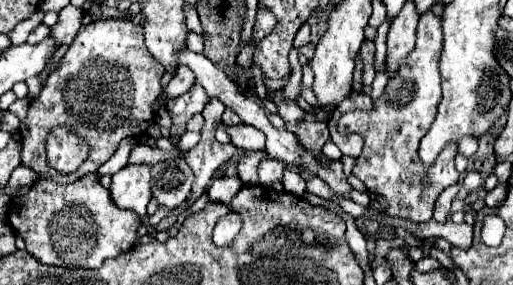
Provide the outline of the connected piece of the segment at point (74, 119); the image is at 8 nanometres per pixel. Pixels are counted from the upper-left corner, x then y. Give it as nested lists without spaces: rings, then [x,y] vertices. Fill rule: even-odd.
[[[99,20],[81,26],[39,96],[31,100],[27,118],[21,120],[21,164],[35,170],[39,178],[51,180],[51,172],[45,164],[45,136],[51,126],[65,124],[89,140],[91,154],[77,172],[55,182],[69,184],[97,172],[97,168],[115,154],[123,138],[145,136],[155,118],[153,104],[161,94],[163,74],[165,68],[161,68],[145,48],[141,24],[129,20]]]

